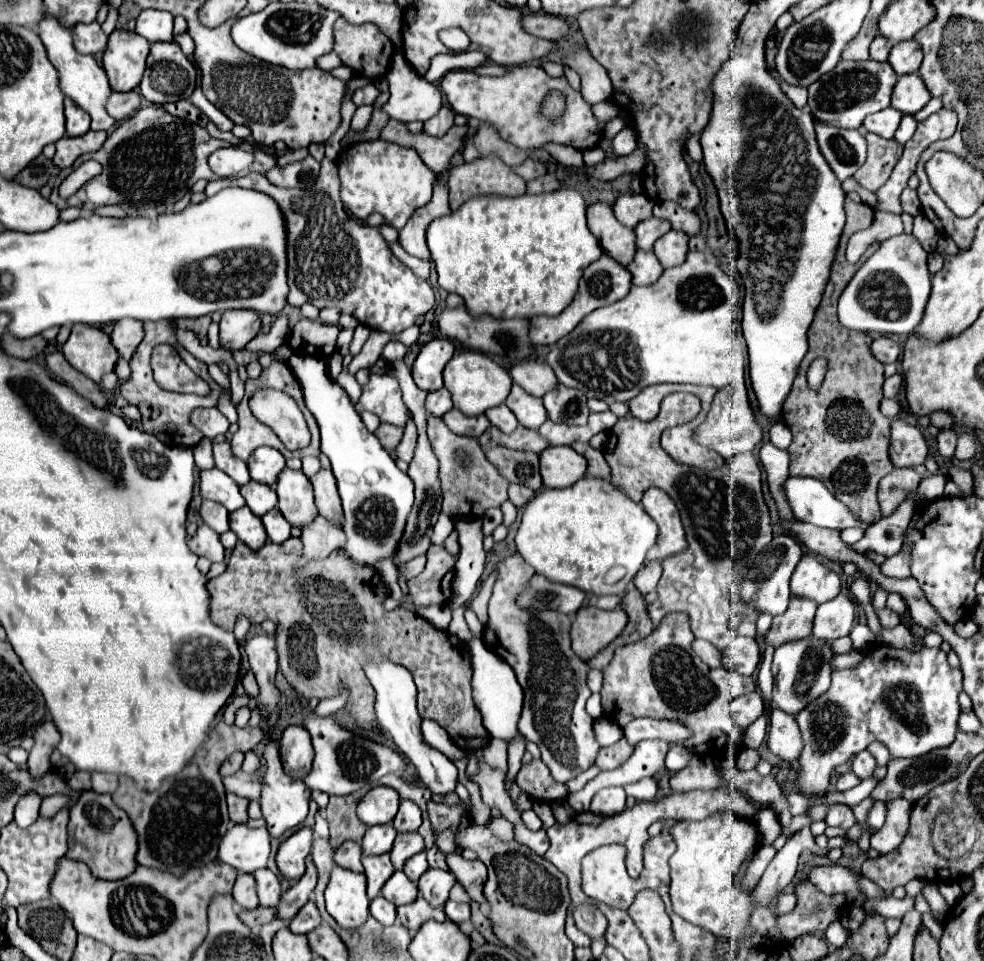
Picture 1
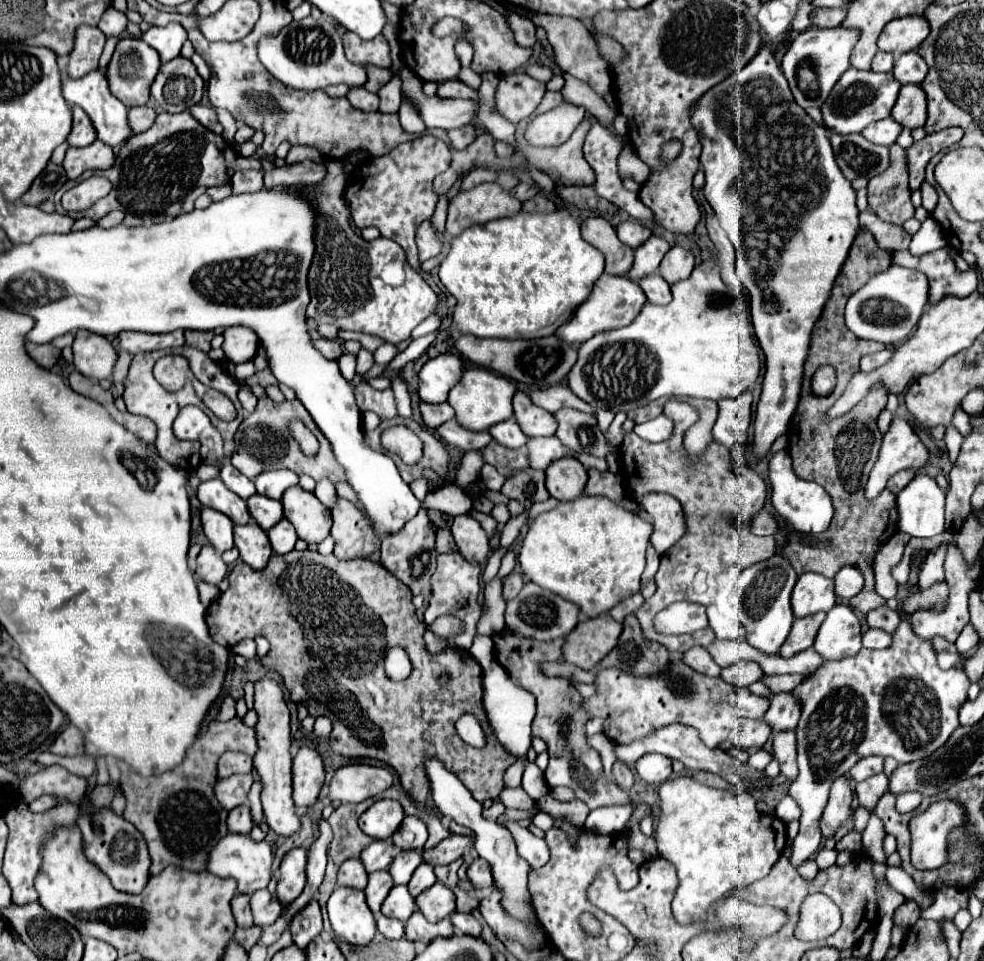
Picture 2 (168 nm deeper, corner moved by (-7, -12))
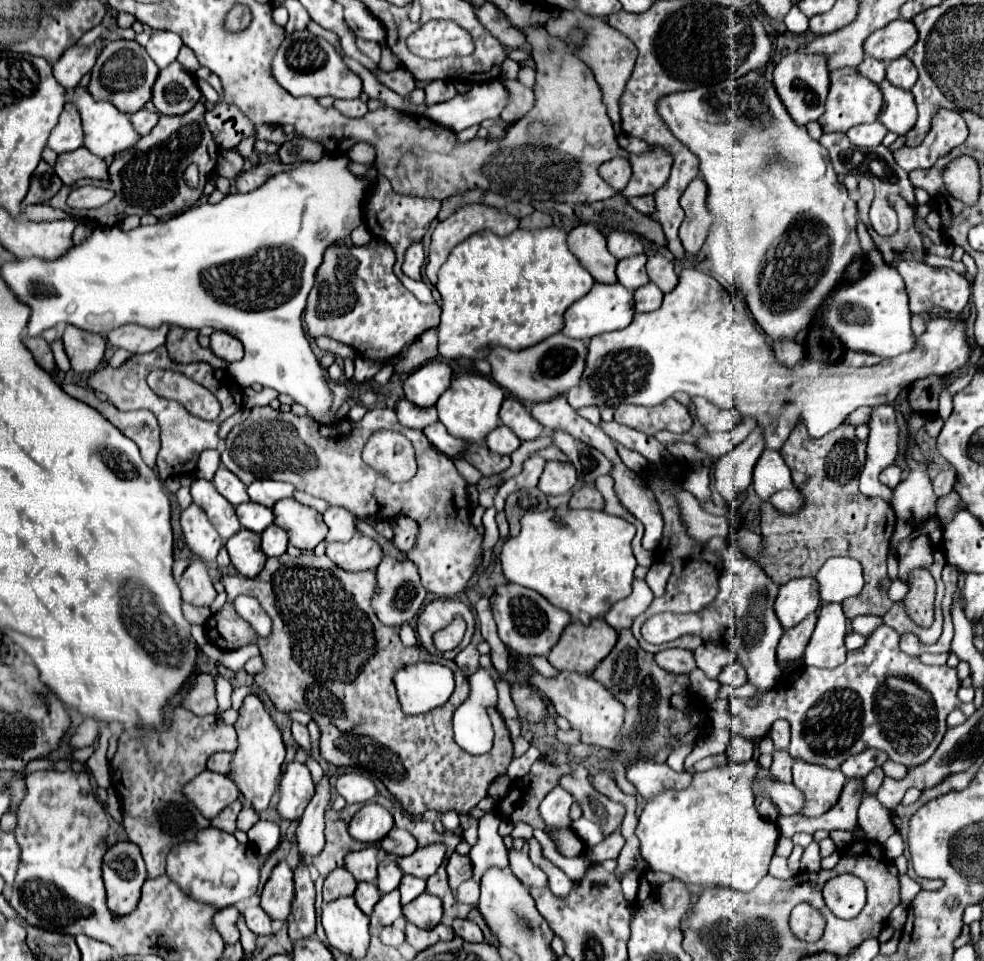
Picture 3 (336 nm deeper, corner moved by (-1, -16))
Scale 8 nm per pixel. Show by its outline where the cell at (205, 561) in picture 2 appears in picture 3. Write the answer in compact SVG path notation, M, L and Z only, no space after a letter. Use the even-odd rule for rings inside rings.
M196 558L190 562L186 572L182 574L178 586L180 586L180 592L182 592L182 600L192 604L192 606L210 608L210 604L216 598L216 590L212 586L208 570L206 570L204 562L200 562Z

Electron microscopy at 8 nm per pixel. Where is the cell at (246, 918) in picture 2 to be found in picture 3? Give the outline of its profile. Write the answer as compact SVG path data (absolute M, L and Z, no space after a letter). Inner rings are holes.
M236 906L222 908L222 910L218 910L214 914L214 928L222 936L224 944L236 944L240 940L240 932L238 932L236 920L238 920L238 908Z

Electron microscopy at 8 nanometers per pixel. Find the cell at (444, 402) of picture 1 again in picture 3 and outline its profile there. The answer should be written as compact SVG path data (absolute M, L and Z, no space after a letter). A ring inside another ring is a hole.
M398 400L396 404L396 416L398 416L398 422L406 428L426 428L428 424L434 424L438 420L438 414L436 414L436 408L418 408L414 404L410 404L408 400Z

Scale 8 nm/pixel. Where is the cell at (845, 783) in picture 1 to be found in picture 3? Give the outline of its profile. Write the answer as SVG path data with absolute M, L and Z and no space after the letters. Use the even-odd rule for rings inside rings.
M874 768L874 770L864 778L866 792L868 792L868 794L876 794L878 788L880 788L880 784L882 784L882 780L884 780L884 772L882 772L882 768Z

